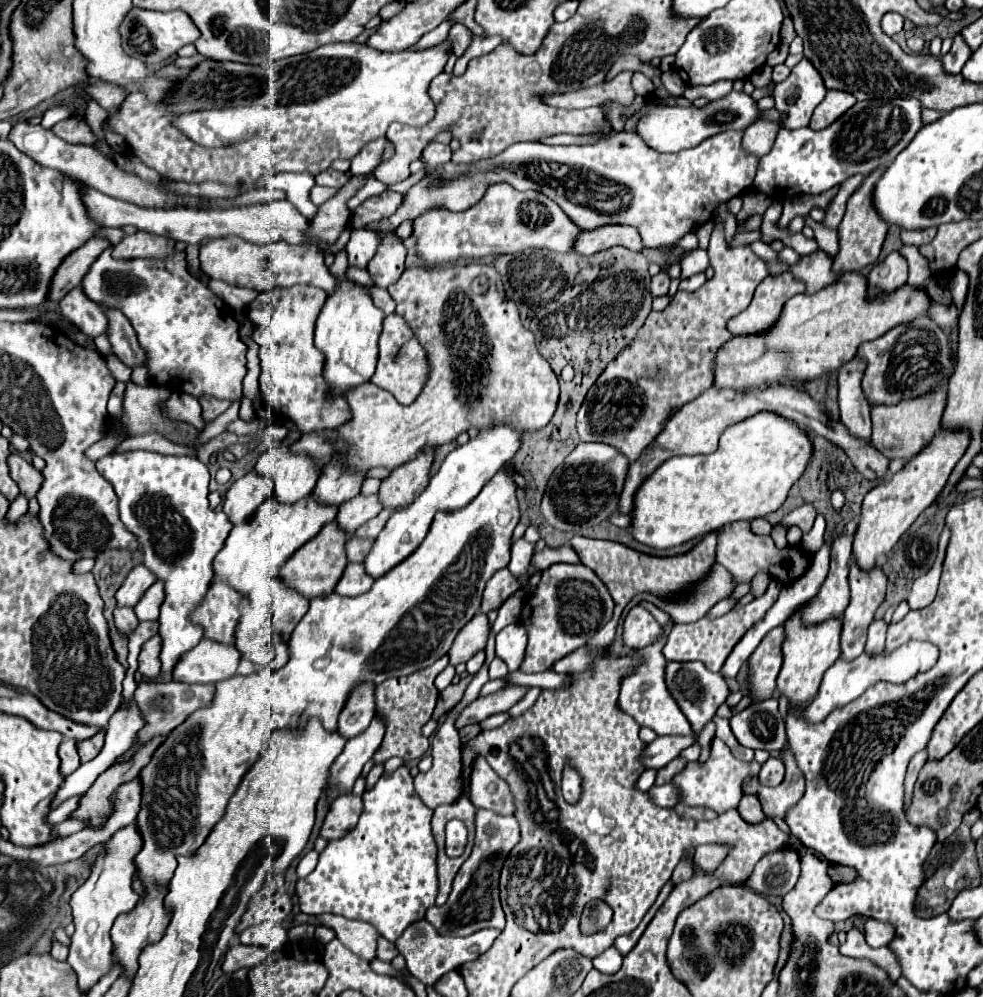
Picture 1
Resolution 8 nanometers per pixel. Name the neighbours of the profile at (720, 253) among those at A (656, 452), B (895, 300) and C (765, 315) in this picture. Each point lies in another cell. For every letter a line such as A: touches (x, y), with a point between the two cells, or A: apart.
A: touches (666, 422)
B: touches (713, 360)
C: touches (744, 308)

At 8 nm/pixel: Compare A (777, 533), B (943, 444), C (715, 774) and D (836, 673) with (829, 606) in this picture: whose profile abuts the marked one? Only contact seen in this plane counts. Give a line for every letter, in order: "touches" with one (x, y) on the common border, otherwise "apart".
A: apart
B: touches (851, 550)
C: apart
D: apart

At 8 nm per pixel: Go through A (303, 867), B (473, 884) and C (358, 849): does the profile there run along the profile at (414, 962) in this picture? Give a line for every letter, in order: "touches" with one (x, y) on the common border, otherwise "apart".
A: apart
B: touches (458, 936)
C: touches (408, 926)

